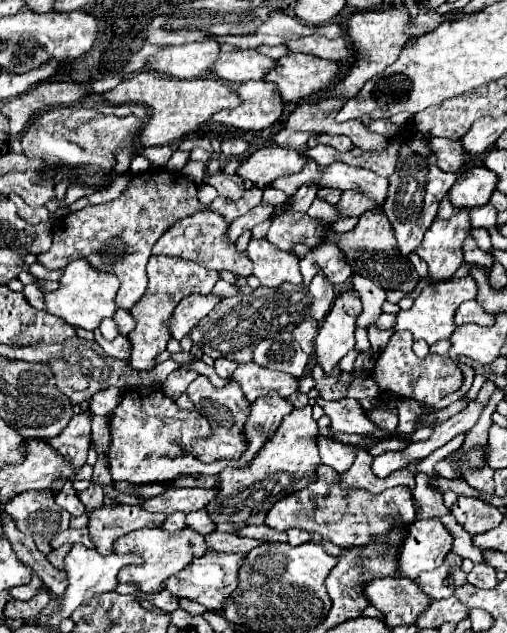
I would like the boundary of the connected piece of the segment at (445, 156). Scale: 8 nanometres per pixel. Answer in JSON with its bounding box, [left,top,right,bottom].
[430,137,468,173]

